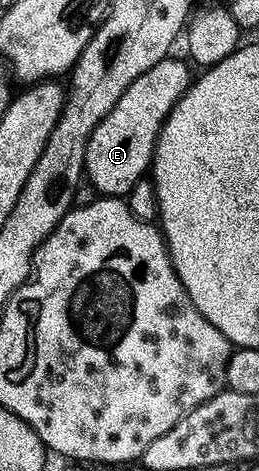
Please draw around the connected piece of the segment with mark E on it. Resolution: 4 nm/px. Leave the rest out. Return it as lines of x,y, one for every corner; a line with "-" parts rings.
169,58
150,66
150,70
146,70
146,74
141,74
122,94
122,98
114,102
110,114
106,114
106,118
102,118
88,135
88,140
84,143
84,170
86,180
100,191
97,193
108,198
127,197
127,192
146,176
152,163
152,152
156,149
156,140
160,137
160,129
164,127
165,120
172,113
172,107
184,97
185,90
194,79
194,72
191,70
193,71
189,61
184,58
181,60

